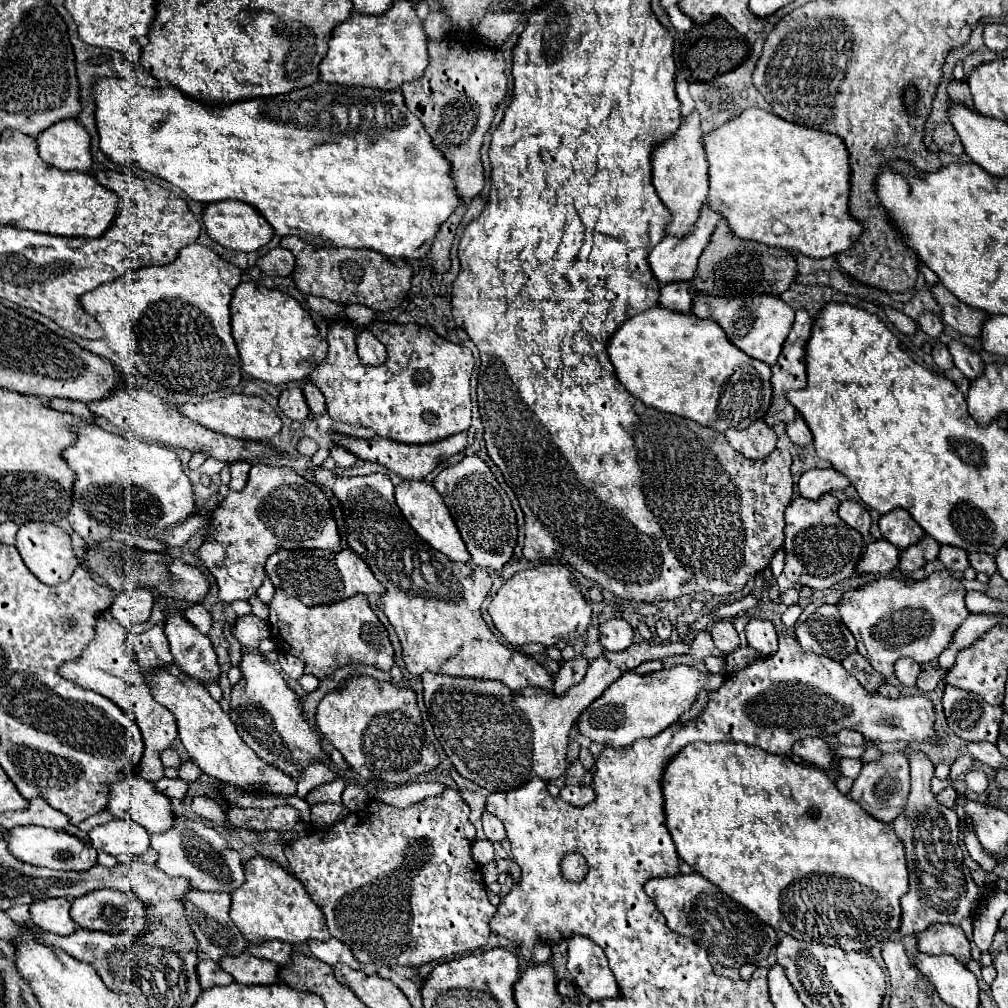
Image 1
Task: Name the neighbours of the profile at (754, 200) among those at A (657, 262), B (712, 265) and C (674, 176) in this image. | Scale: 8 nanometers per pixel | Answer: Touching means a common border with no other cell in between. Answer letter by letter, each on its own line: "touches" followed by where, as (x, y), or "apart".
A: touches (712, 210)
B: touches (753, 240)
C: touches (707, 167)

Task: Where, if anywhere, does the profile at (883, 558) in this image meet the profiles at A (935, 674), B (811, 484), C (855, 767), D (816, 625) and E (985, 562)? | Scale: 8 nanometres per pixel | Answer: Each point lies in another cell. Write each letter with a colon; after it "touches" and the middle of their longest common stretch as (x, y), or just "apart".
A: apart
B: apart
C: apart
D: apart
E: apart

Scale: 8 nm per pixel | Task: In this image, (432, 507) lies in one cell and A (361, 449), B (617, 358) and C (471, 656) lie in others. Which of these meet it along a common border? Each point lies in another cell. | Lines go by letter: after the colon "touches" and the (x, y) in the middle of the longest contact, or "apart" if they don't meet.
A: touches (414, 480)
B: apart
C: touches (420, 536)

